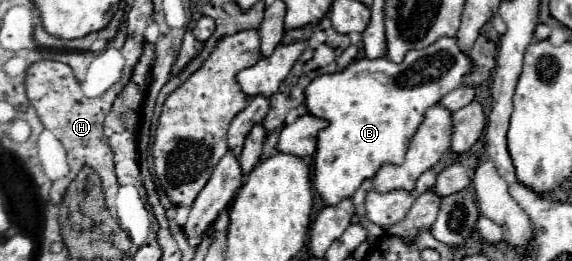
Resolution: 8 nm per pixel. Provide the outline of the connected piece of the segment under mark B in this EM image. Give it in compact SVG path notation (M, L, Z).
M442 38L430 48L410 50L400 64L388 58L360 58L350 62L344 70L316 76L304 90L306 112L326 120L328 126L318 132L314 152L314 188L324 206L334 206L350 198L364 180L374 180L382 166L398 166L404 160L410 138L414 136L424 112L434 106L442 96L460 86L460 80L472 72L472 60L456 48L454 38Z

